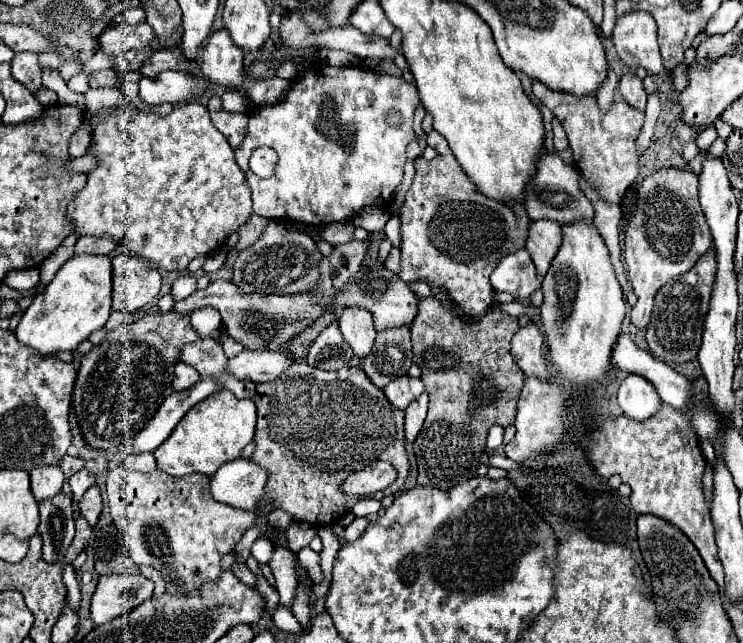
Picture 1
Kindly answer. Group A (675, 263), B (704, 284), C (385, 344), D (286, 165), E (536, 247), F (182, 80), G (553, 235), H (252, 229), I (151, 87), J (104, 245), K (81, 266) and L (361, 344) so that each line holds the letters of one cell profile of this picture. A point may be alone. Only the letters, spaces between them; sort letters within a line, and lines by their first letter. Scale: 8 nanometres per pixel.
A
B
C
D
E G
F I
H
J
K
L

